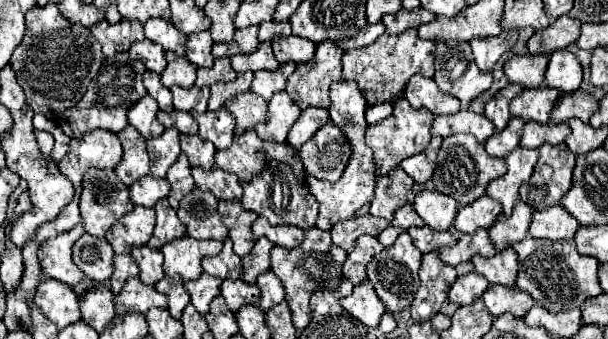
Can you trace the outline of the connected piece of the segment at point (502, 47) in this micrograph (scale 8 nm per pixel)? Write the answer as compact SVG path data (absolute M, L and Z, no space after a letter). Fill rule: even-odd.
M501 31L497 37L485 37L485 39L471 39L471 49L475 55L475 63L481 71L491 71L493 65L499 61L499 57L509 51L517 41L517 31Z

